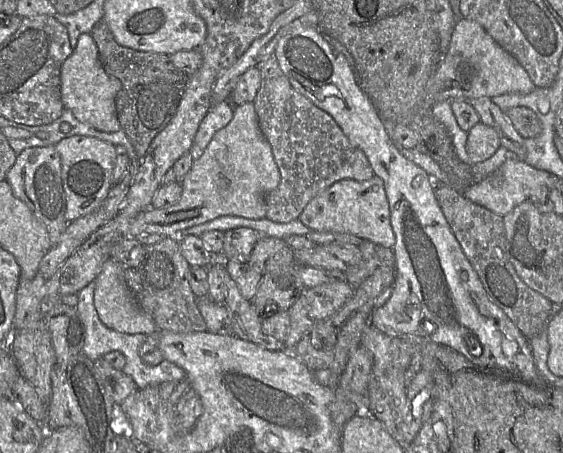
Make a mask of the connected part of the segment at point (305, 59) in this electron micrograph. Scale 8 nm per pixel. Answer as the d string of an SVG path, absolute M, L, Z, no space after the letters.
M298 20L293 21L290 24L290 31L279 39L274 51L274 55L279 63L281 70L288 78L291 86L297 92L308 98L315 106L328 113L335 120L335 122L341 128L342 132L348 138L350 143L353 146L359 148L366 155L374 174L381 178L384 182L385 192L390 208L391 226L395 234L395 245L393 247L393 251L395 254L395 281L392 285L391 297L383 306L372 311L369 319L369 324L389 336L421 337L426 338L434 343L450 347L453 350L464 355L468 360L470 360L473 364L480 368L487 368L490 366L500 367L512 371L513 373L518 374L524 378L533 378L534 380L539 381L539 375L535 366L529 339L522 334L522 332L508 318L508 316L487 296L487 293L477 273L466 258L458 240L450 229L450 226L447 223L444 214L442 213L442 210L435 196L434 180L431 179L422 168L411 162L399 151L399 148L395 145L395 143L392 141L391 137L387 133L378 111L357 84L346 57L325 39L325 37L316 25L313 25L313 23L301 23L301 21Z

